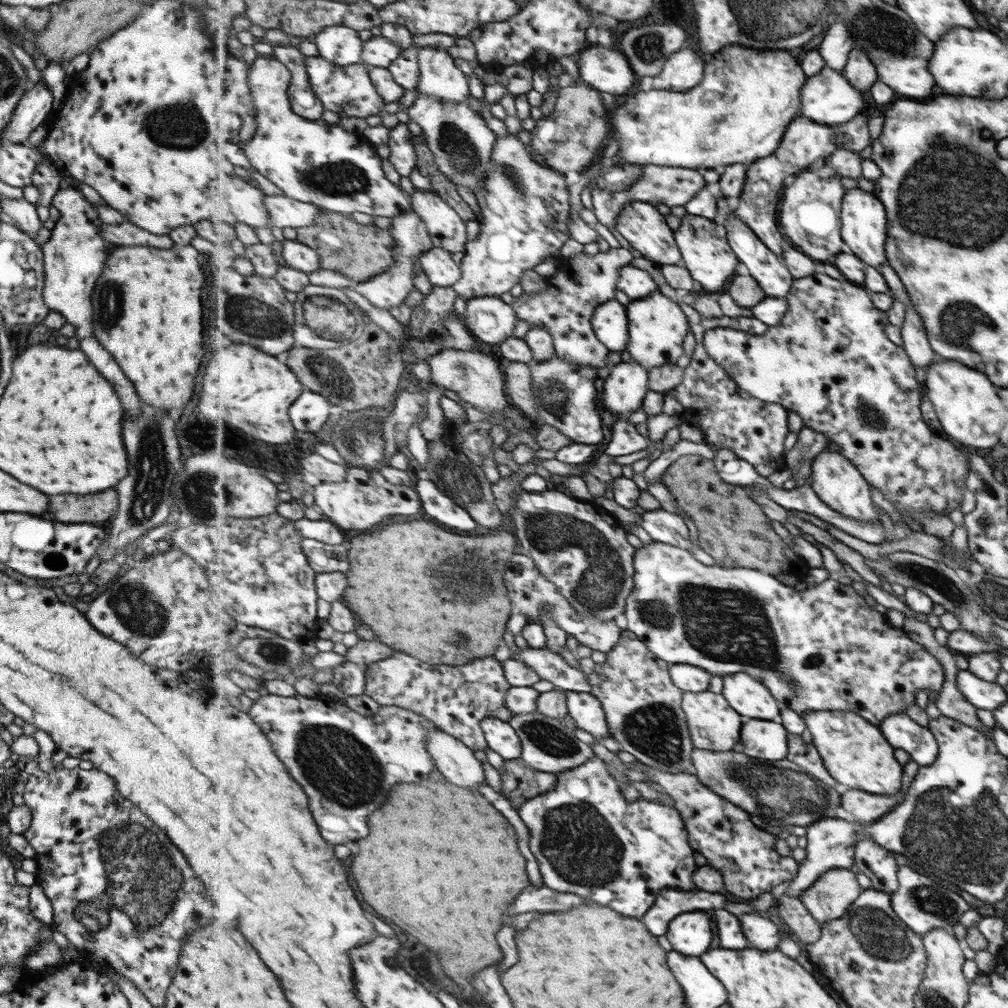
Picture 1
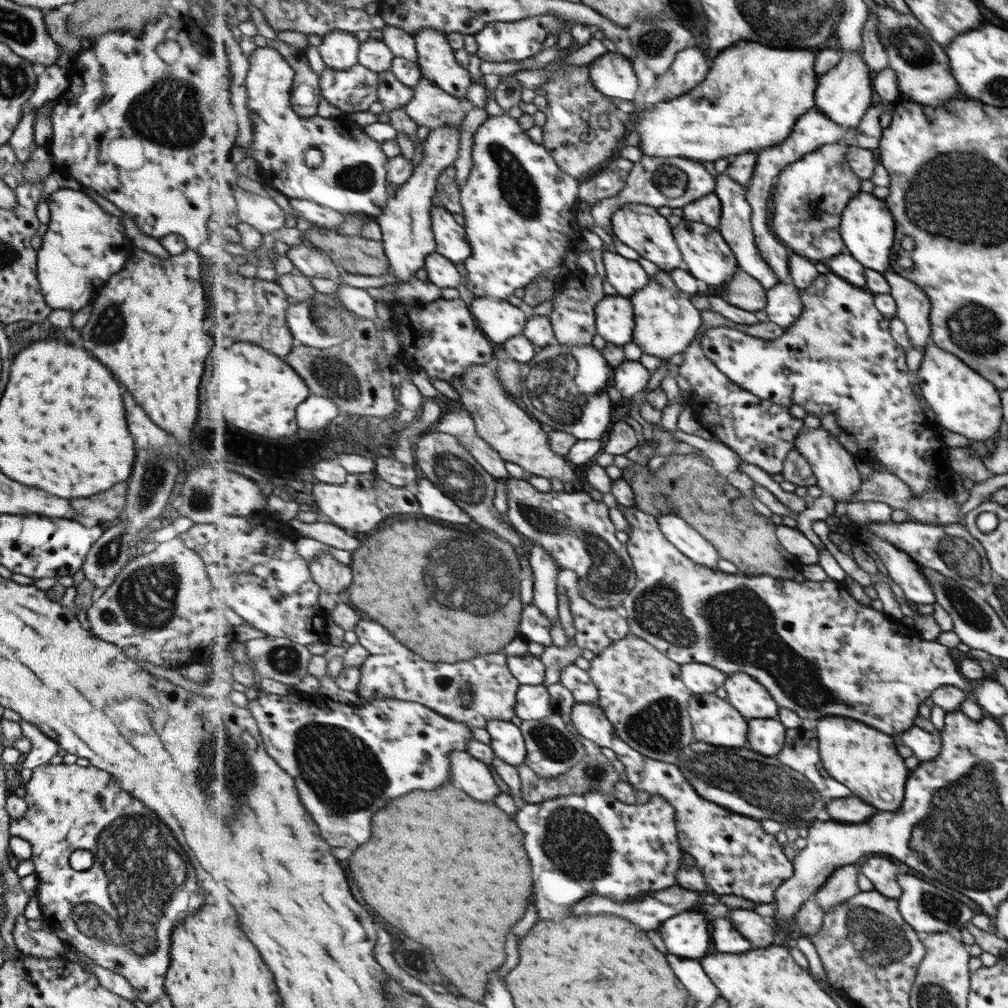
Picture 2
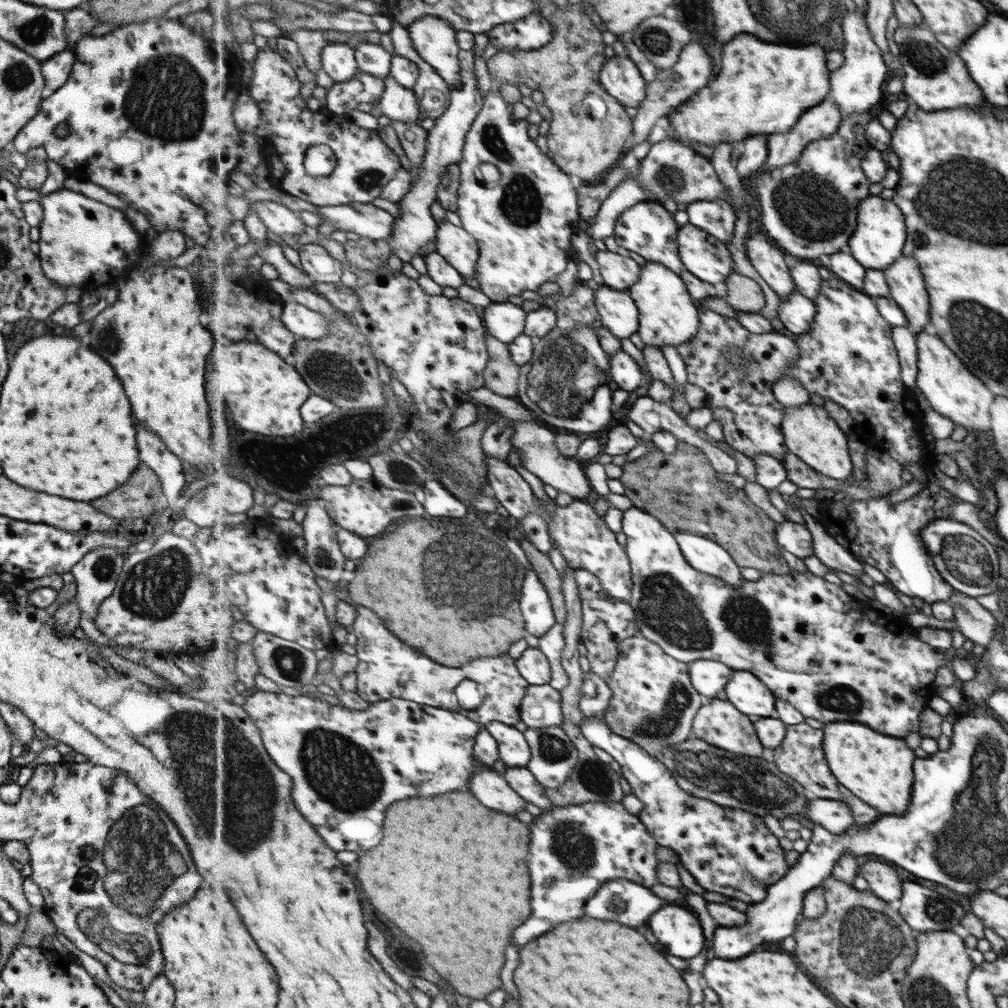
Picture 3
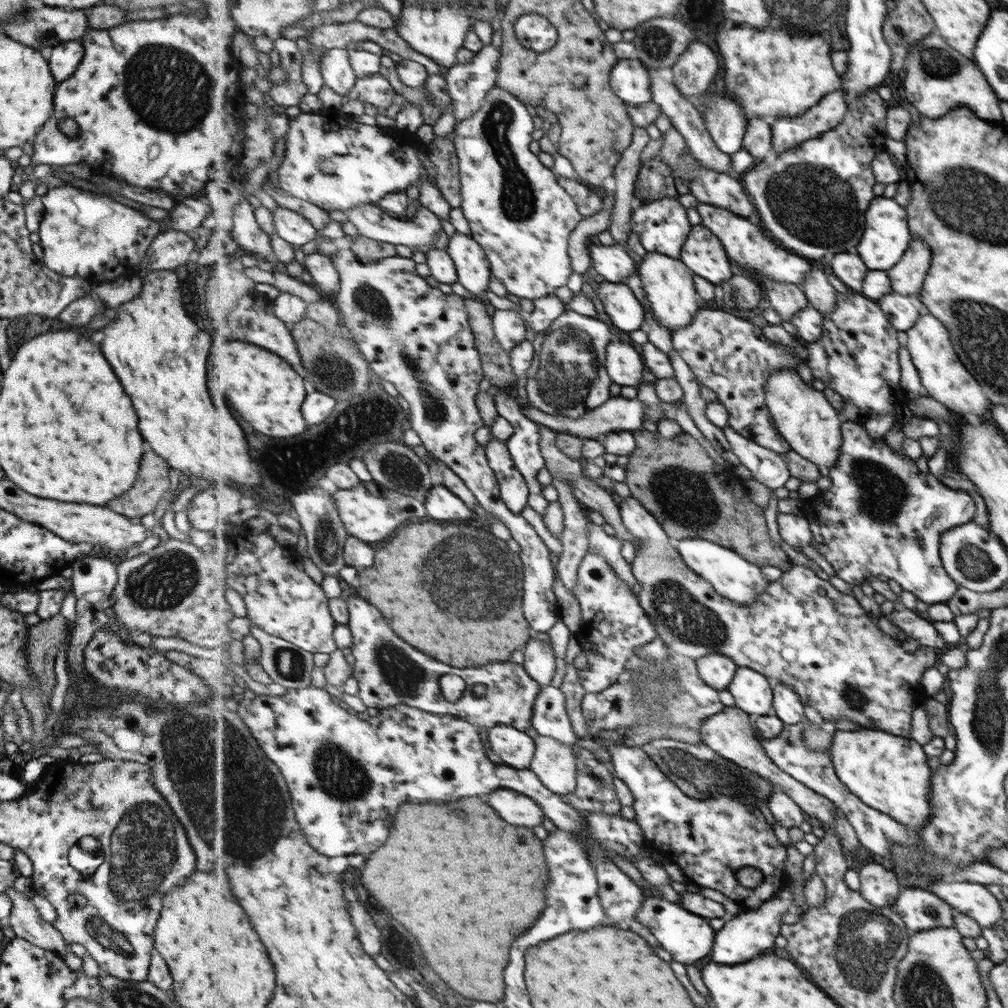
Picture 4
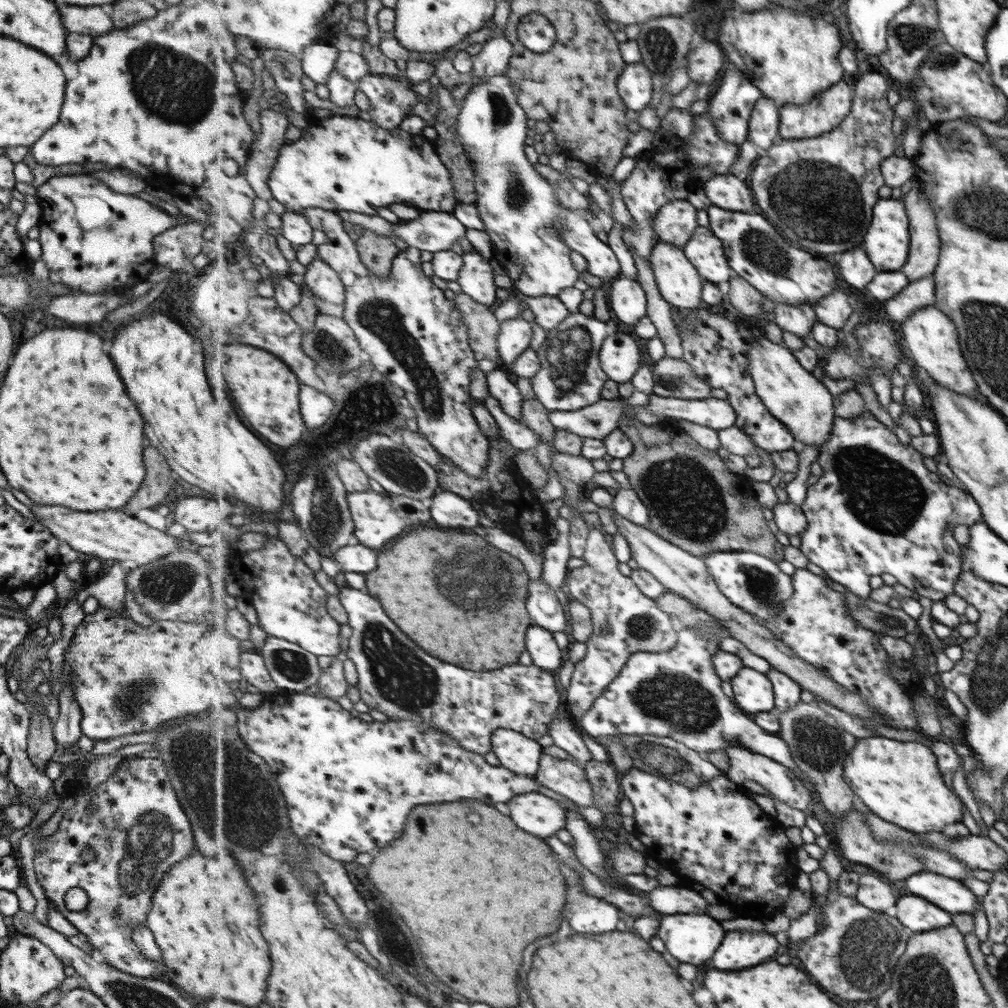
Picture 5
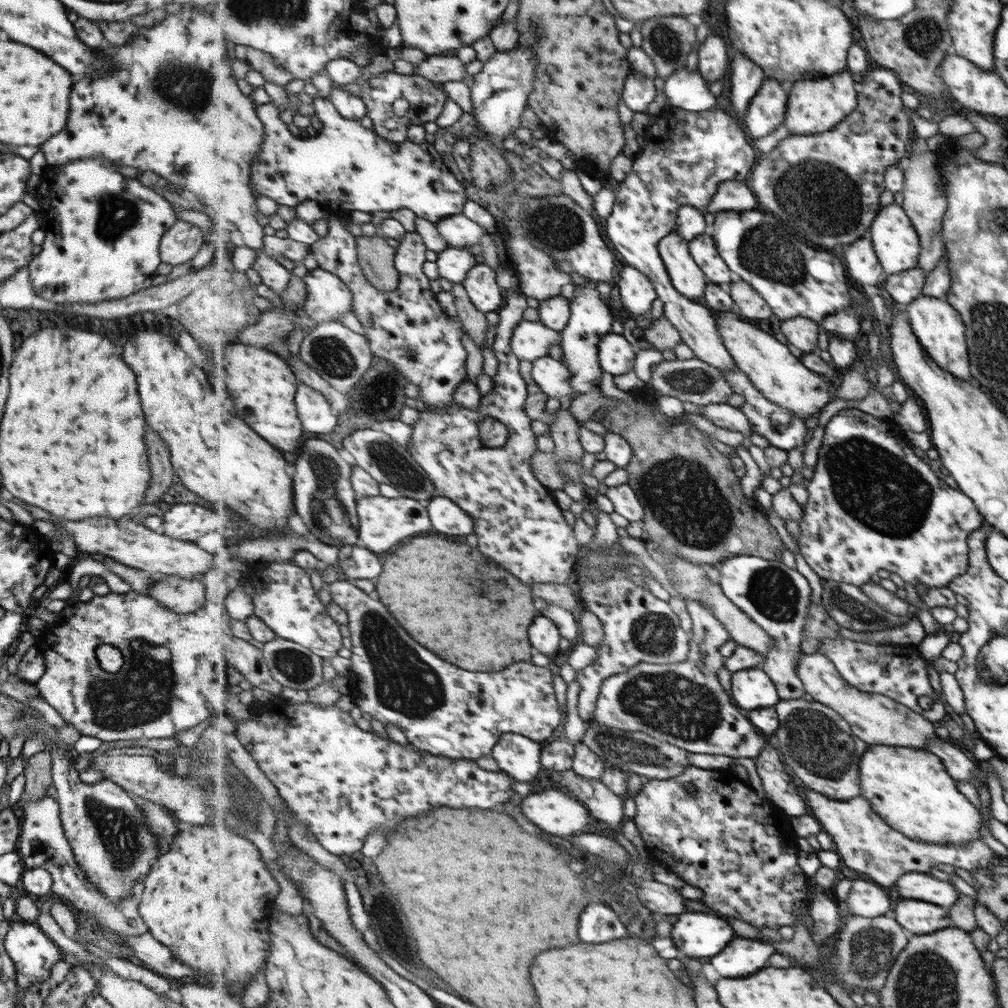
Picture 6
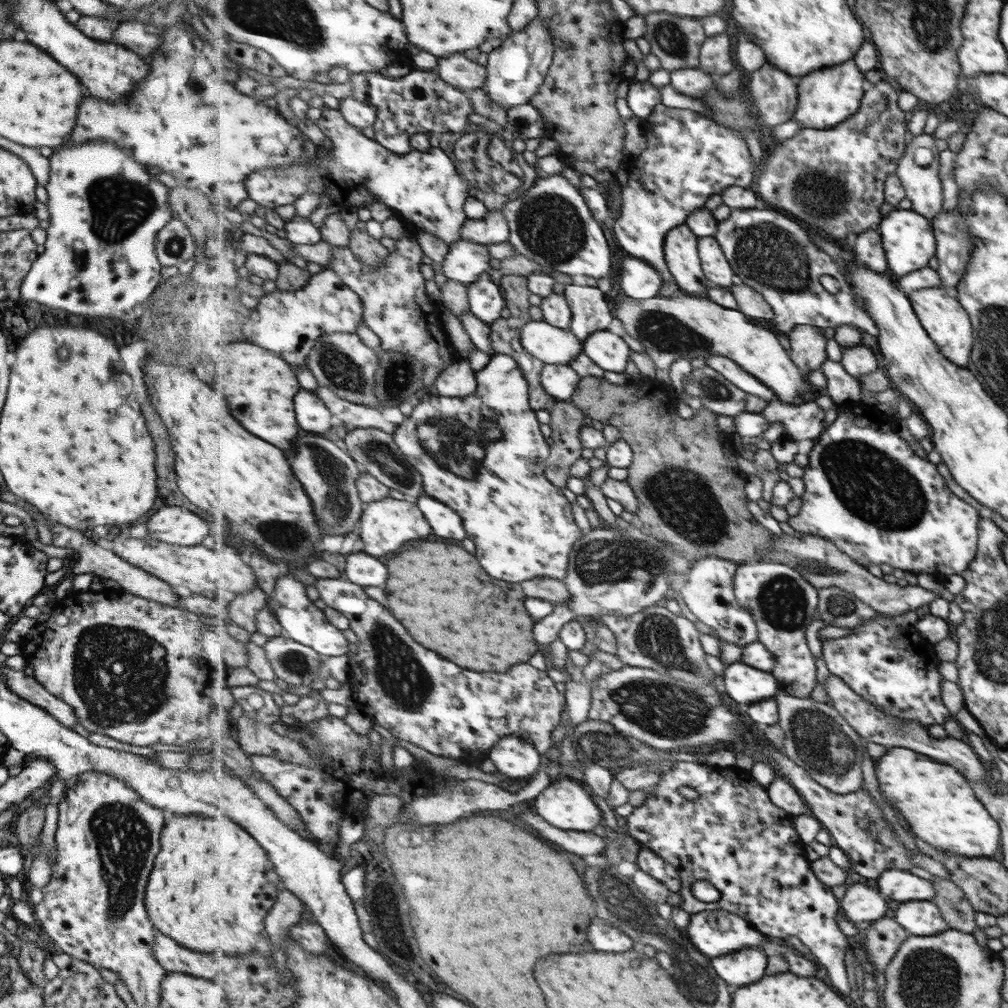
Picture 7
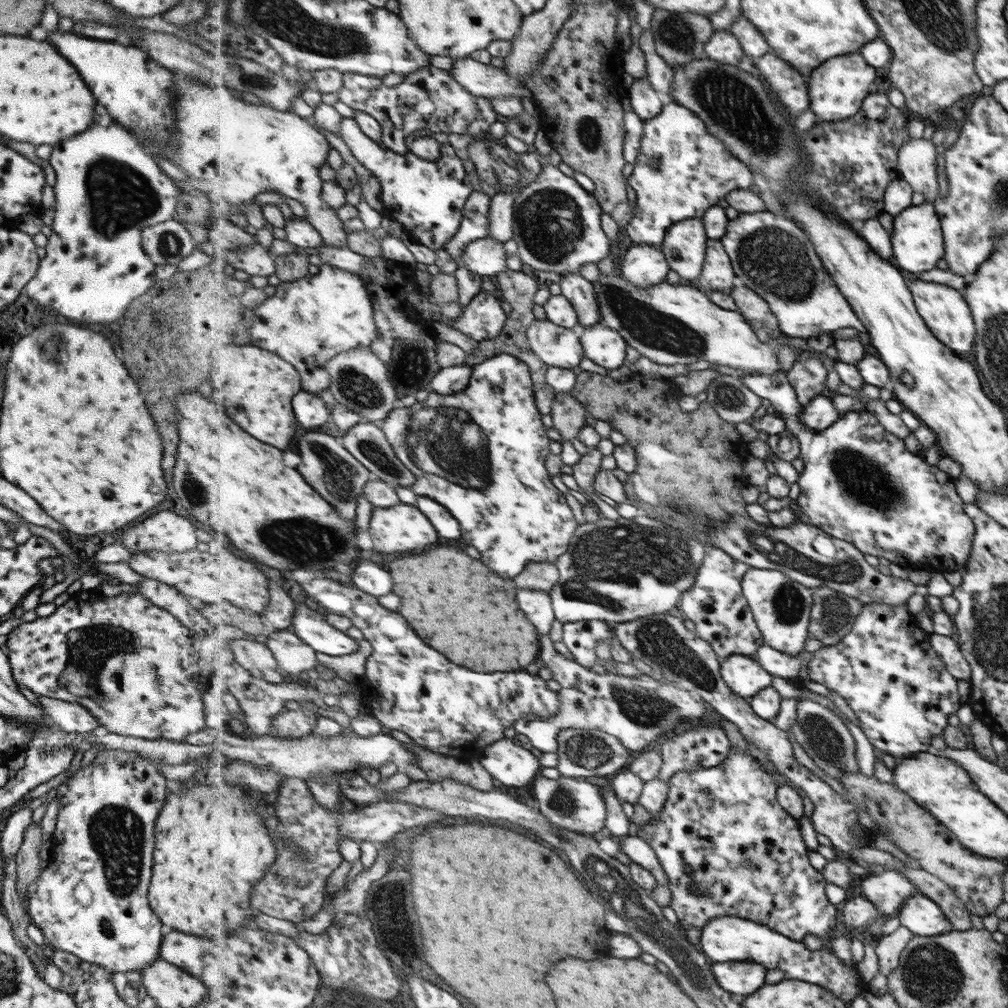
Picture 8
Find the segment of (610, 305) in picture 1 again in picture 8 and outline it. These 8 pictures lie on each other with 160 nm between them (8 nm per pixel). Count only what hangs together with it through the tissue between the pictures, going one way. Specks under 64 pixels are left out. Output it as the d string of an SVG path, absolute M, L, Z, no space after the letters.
M632 244L621 265L622 277L637 288L661 284L671 271L664 250L648 244Z

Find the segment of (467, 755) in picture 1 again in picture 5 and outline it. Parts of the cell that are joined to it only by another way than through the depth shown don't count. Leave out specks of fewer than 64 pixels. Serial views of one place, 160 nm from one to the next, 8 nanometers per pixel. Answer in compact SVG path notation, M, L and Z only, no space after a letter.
M532 792L516 796L509 808L519 828L541 838L555 836L567 826L567 808L545 794Z

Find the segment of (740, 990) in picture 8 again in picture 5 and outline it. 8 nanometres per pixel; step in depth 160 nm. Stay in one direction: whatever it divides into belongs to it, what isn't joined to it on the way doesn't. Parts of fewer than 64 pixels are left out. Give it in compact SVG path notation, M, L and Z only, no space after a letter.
M739 930L727 932L727 940L723 940L723 948L715 953L711 960L713 968L719 970L743 970L757 966L771 956L777 954L779 942L774 933L753 930Z

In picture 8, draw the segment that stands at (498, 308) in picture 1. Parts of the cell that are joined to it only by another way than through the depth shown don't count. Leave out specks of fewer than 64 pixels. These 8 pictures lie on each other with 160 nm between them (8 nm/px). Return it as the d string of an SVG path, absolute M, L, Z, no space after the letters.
M535 319L528 328L527 344L550 367L575 368L586 357L580 330L565 328L547 320Z

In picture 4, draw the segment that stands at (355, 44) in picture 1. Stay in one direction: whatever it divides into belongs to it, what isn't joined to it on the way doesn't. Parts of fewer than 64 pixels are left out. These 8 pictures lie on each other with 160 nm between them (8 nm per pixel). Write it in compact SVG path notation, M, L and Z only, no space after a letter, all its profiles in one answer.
M332 48L325 52L322 60L324 83L343 98L353 90L358 76L351 65L350 52L343 48Z

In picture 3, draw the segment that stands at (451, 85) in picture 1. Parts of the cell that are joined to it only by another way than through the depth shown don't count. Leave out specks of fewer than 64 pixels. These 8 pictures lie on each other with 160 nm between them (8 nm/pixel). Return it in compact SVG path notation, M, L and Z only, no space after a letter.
M427 16L413 22L409 28L419 55L439 72L449 86L460 85L461 46L458 41L458 30L455 30L447 20Z

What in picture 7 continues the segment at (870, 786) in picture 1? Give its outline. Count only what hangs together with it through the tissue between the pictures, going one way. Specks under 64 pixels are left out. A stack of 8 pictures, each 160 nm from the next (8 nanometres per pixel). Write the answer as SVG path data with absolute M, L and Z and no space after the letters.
M887 747L885 754L874 763L884 796L898 808L911 832L923 842L937 850L953 851L963 857L991 858L997 852L1001 839L998 821L975 796L957 769L901 747Z

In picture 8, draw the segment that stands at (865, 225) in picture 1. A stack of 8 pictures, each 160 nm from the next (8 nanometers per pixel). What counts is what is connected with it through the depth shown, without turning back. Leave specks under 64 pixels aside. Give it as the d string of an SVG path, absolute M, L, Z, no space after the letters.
M923 201L918 205L909 205L897 216L892 217L893 231L889 232L892 246L892 259L898 267L911 277L932 270L944 253L943 235L939 217L935 214L934 203Z

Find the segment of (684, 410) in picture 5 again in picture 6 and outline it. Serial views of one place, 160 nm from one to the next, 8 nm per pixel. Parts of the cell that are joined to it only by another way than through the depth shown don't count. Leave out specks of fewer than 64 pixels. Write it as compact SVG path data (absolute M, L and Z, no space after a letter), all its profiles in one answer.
M683 402L687 414L697 413L703 415L707 420L729 430L736 430L749 435L752 432L752 424L749 417L740 407L727 404L695 404L694 402Z

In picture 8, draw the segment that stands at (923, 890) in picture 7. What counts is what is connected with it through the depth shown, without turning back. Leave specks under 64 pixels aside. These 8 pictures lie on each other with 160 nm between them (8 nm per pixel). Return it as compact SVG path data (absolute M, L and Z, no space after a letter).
M885 868L878 874L864 876L861 892L879 909L880 914L893 914L904 900L913 894L919 894L915 885L894 869Z

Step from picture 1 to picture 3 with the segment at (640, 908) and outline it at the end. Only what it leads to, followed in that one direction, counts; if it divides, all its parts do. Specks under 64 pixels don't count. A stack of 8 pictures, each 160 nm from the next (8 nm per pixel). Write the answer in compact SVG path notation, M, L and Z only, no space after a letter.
M621 802L554 805L554 808L543 810L540 815L537 815L535 824L531 826L531 832L535 832L535 844L531 846L531 876L535 880L533 884L535 912L531 920L527 920L527 924L519 926L519 932L515 932L515 944L519 950L527 942L557 928L561 922L581 920L585 916L588 901L608 880L627 879L647 887L660 883L658 879L660 862L655 856L655 848L660 844L646 824L643 824L641 817L627 812Z

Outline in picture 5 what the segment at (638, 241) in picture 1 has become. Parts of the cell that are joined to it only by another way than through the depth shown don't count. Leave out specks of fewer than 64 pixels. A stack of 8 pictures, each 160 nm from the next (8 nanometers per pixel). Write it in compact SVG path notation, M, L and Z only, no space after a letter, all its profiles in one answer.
M674 200L660 210L654 227L660 242L683 248L699 225L697 208L687 200Z

